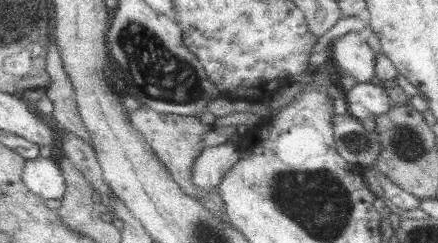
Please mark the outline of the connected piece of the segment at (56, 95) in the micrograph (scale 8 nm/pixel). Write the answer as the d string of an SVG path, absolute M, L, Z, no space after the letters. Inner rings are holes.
M56 38L51 40L46 57L47 72L51 74L52 79L51 85L46 87L46 95L54 108L50 117L61 127L67 128L71 133L75 132L85 141L92 143L90 133L82 122L83 118L79 113L75 88L65 70L62 53Z

